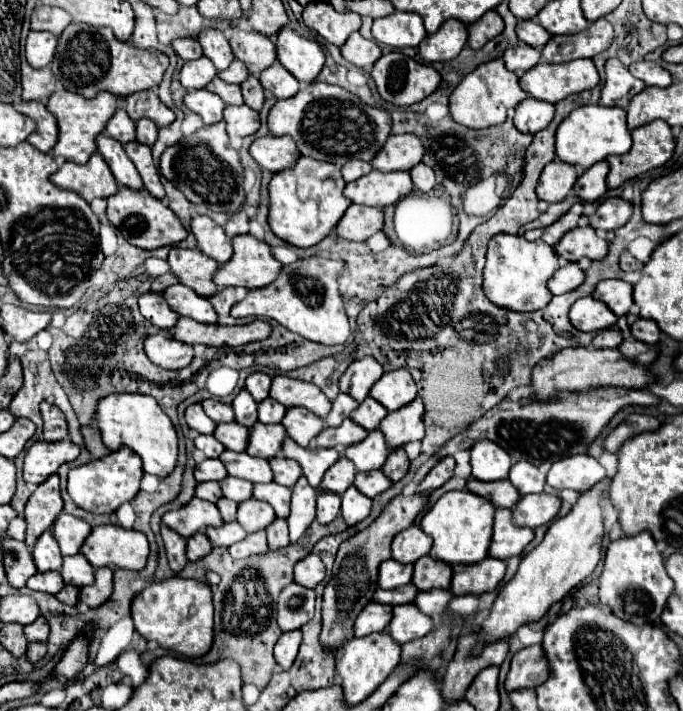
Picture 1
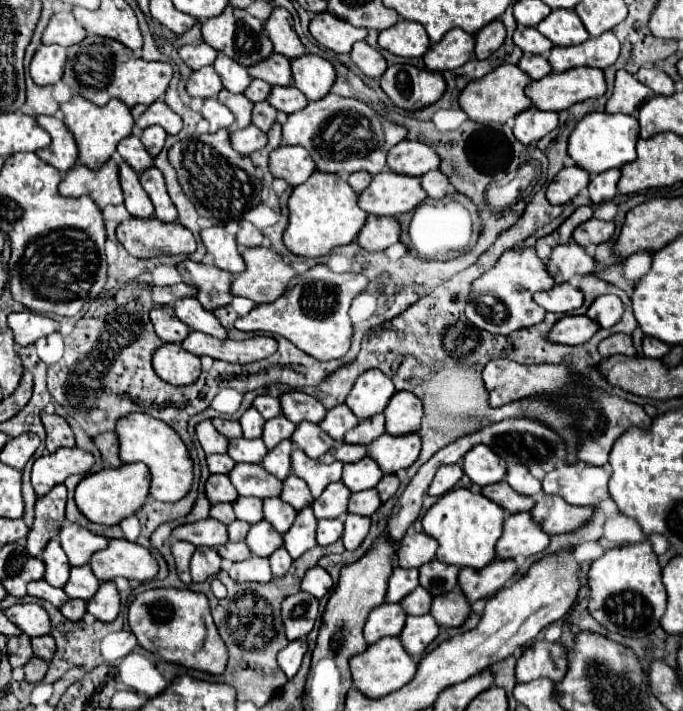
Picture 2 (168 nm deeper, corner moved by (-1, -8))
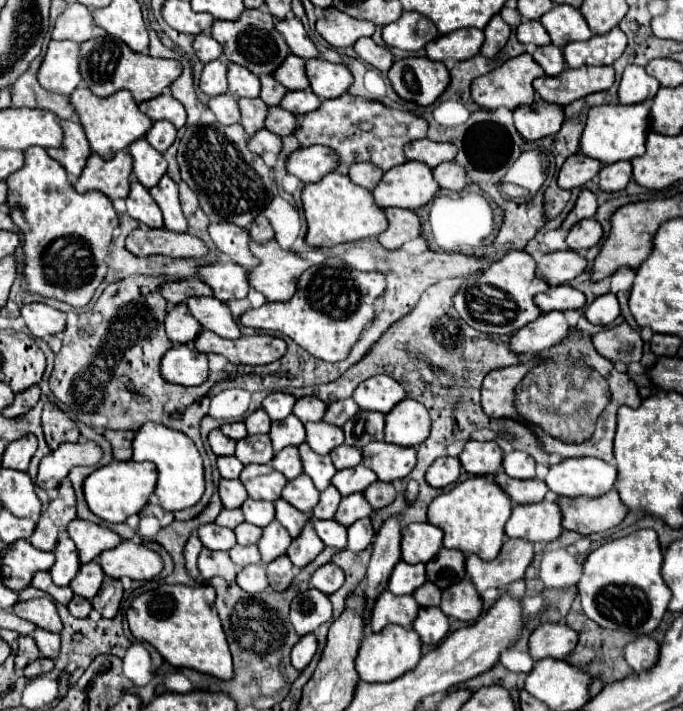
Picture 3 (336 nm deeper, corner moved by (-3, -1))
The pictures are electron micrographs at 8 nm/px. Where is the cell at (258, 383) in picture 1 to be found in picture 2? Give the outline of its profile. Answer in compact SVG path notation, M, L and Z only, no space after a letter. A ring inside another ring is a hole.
M259 395L253 403L253 407L265 417L265 419L273 419L277 415L281 415L281 403L277 397L271 395Z

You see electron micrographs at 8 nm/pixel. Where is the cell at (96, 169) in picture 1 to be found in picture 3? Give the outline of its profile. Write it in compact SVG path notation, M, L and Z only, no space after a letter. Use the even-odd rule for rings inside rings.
M117 152L111 160L103 160L97 154L91 154L73 188L77 192L99 190L109 200L127 198L131 170L129 152Z

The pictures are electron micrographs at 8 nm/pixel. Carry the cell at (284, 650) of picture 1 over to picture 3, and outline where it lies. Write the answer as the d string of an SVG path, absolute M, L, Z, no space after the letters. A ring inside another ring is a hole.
M305 634L299 638L299 642L291 648L291 664L295 670L303 670L313 654L317 652L317 636L315 634Z

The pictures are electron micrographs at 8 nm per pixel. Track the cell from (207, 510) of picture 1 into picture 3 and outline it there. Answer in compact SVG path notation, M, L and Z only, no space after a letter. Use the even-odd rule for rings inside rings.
M215 522L199 526L197 536L203 542L203 546L209 550L231 550L235 546L235 532Z

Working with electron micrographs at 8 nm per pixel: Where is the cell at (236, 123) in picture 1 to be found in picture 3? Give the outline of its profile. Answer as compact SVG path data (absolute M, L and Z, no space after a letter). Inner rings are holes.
M261 128L257 130L249 140L247 140L247 146L253 154L263 154L263 152L273 152L277 154L281 150L281 138L277 138L277 134L269 132L267 128Z

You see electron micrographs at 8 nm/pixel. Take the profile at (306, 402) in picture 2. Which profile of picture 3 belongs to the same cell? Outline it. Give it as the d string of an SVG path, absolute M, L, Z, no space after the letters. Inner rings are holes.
M317 396L297 398L297 402L293 406L293 414L301 422L319 422L323 418L325 410L327 410L327 404L321 402L321 398L317 398Z

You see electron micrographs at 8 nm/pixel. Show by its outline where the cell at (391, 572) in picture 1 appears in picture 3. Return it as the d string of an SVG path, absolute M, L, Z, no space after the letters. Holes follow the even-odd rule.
M401 560L393 568L387 590L397 594L397 596L413 594L413 590L417 590L423 582L425 582L425 564L421 564L421 562L419 564L407 564Z

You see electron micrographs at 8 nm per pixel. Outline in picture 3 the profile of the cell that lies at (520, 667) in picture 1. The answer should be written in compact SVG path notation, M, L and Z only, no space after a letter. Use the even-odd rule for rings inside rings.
M539 624L529 636L529 654L531 658L555 658L565 660L577 644L577 632L565 624Z

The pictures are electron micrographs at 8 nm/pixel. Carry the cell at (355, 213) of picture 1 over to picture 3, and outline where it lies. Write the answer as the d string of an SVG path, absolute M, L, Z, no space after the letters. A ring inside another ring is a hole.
M387 208L387 230L377 236L377 240L387 248L395 250L407 240L413 240L419 236L419 218L413 210L403 210L403 208Z

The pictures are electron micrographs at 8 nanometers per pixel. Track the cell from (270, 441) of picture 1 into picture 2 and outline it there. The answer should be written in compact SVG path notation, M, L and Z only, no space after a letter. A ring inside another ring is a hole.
M281 441L273 451L267 453L267 457L263 459L263 467L275 475L277 479L285 481L291 473L291 451L293 451L293 443L291 441Z

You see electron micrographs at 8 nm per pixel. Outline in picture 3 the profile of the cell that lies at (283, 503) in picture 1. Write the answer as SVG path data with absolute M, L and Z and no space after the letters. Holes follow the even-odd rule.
M279 498L275 502L275 518L289 530L289 534L293 538L297 538L297 534L301 532L301 526L305 526L305 522L307 522L307 514L299 512L297 508L293 508L283 498Z

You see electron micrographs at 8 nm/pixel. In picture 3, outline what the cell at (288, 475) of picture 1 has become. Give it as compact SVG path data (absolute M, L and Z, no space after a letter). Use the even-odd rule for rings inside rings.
M299 474L295 480L287 482L287 486L283 488L283 498L297 510L311 514L311 510L319 502L319 492L307 474Z

